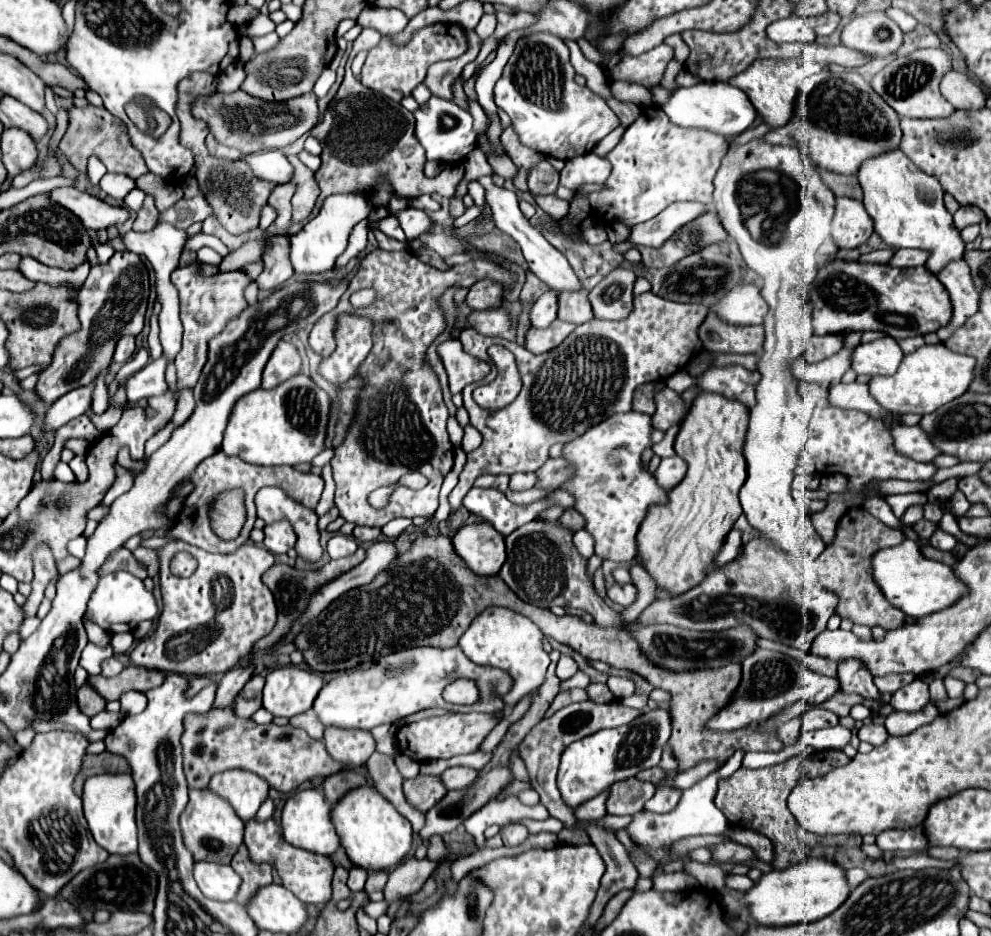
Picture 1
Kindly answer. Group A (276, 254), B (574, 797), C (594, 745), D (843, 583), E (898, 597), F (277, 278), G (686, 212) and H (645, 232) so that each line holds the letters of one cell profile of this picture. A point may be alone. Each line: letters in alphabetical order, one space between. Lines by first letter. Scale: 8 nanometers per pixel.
A F
B C
D
E
G H

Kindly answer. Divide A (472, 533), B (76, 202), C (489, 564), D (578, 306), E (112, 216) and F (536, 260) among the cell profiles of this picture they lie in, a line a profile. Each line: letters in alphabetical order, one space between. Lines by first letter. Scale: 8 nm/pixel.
A C
B E
D
F

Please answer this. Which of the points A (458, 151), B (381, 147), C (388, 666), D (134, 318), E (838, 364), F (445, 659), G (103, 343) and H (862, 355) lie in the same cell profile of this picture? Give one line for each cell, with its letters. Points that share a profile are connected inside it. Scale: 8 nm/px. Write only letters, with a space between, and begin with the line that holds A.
A
B
C F
D G
E
H

